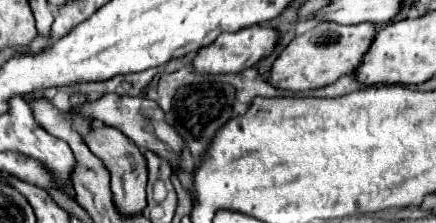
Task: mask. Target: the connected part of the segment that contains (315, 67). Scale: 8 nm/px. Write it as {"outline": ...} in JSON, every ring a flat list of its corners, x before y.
{"outline":[[318,22,312,30,302,36,296,36,276,58,272,64,272,74,268,80,278,88,286,90,310,90,322,88,336,82,340,76,354,74,364,60,364,52,370,50,376,38,376,24,332,24,332,22]]}

